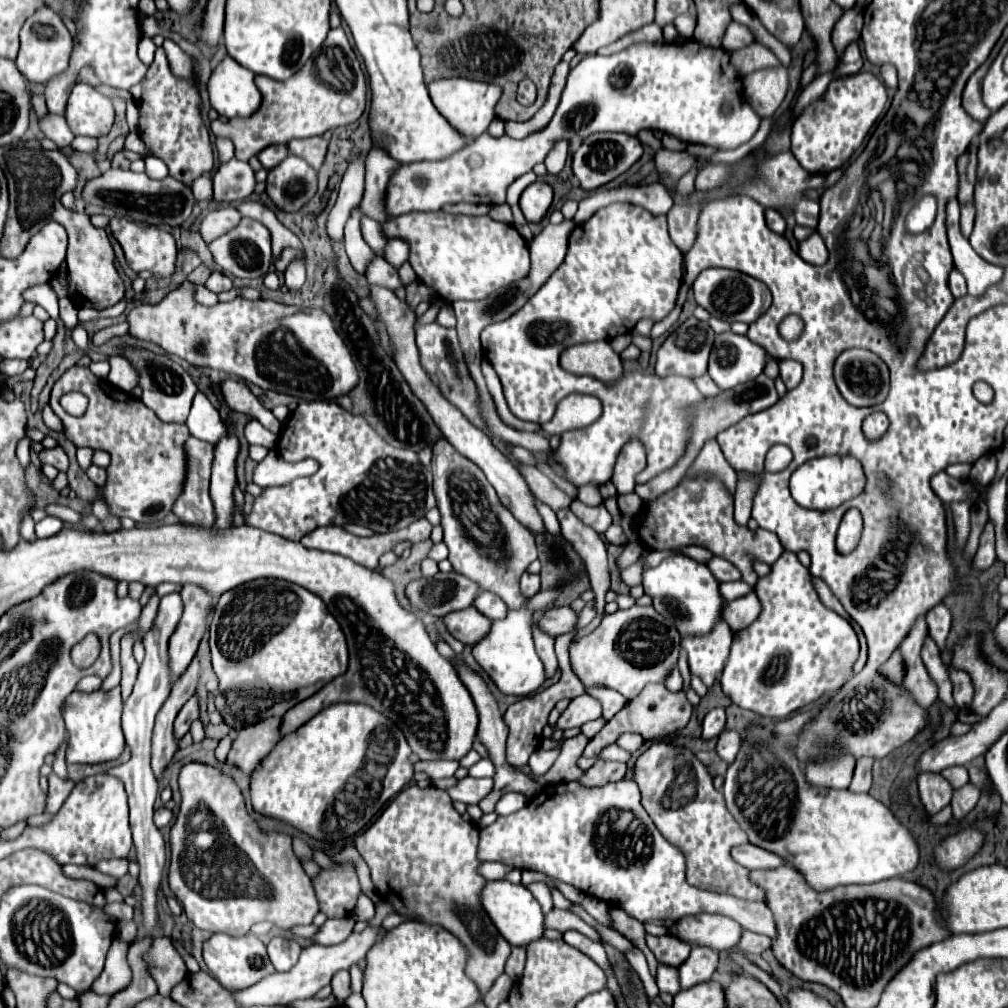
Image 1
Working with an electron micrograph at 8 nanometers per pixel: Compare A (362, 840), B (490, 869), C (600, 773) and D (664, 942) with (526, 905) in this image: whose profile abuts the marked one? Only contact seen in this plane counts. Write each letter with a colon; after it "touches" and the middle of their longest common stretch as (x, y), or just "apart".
A: touches (490, 918)
B: touches (496, 880)
C: apart
D: apart

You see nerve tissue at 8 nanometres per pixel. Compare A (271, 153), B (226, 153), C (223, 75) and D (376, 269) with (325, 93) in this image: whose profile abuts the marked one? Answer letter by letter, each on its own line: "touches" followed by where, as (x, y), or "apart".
A: touches (269, 145)
B: touches (227, 138)
C: touches (259, 105)
D: apart

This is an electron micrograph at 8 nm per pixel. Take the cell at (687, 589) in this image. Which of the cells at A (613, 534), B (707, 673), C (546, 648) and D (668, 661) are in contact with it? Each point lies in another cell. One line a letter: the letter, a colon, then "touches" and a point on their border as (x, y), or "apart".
A: apart
B: touches (701, 633)
C: apart
D: touches (667, 619)

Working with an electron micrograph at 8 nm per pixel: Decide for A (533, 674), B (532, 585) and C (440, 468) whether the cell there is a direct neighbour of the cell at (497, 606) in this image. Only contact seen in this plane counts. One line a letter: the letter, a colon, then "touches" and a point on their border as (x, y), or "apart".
A: touches (503, 617)
B: apart
C: touches (498, 596)

